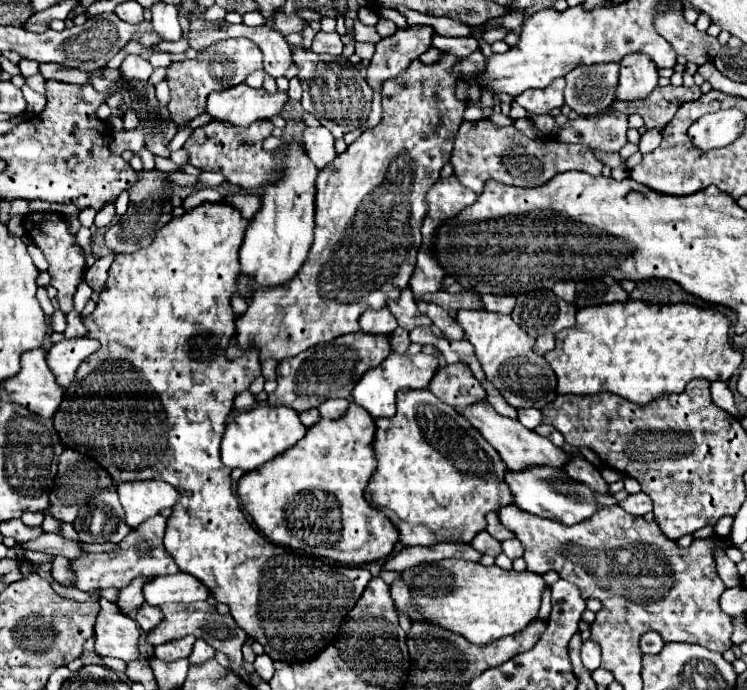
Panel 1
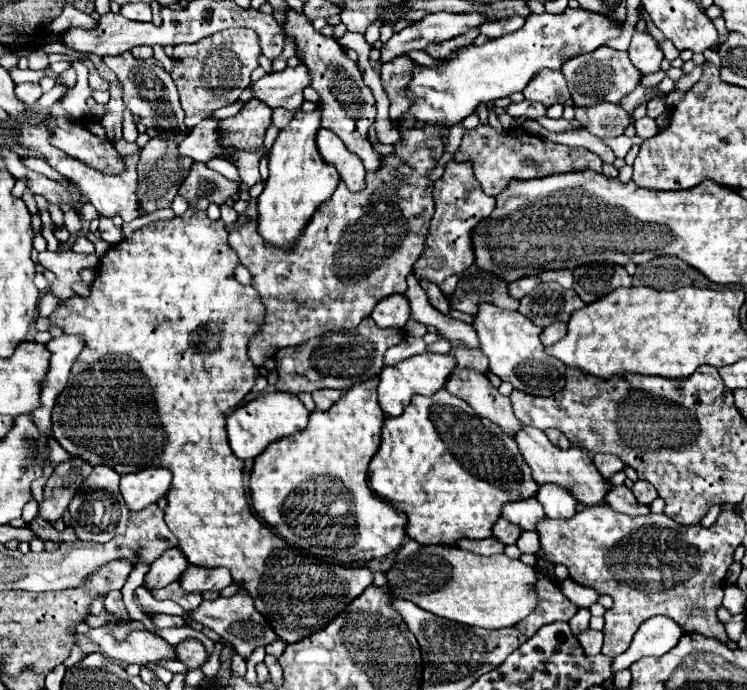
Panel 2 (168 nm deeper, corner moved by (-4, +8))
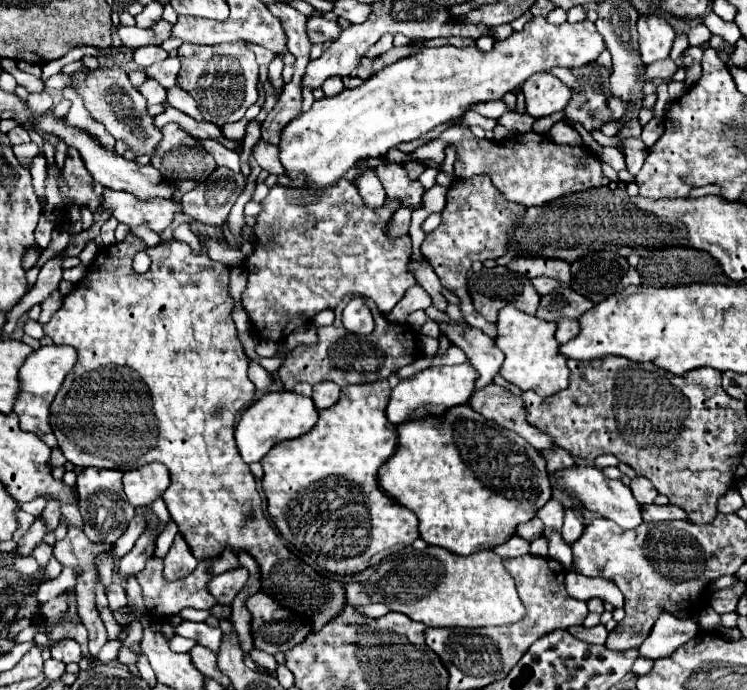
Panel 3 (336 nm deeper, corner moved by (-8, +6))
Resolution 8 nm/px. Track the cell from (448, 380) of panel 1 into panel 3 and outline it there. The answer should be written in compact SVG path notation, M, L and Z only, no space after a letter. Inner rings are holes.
M487 384L481 390L475 390L469 398L469 406L485 416L487 420L493 420L495 424L503 426L505 430L511 430L519 434L523 440L527 440L537 450L545 450L553 446L551 436L535 430L525 420L523 400L515 394L511 394L507 388L497 384Z

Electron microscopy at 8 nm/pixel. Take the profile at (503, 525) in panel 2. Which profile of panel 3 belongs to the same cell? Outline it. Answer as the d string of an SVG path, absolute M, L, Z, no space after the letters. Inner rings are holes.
M533 518L533 520L517 526L517 536L525 538L527 542L533 542L535 538L539 538L539 530L543 530L543 522L539 522L539 518Z

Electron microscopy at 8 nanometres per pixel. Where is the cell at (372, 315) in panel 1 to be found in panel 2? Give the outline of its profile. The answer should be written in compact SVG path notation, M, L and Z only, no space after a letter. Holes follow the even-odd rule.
M393 294L393 296L381 300L375 306L371 318L375 320L375 324L379 328L391 328L391 326L403 328L405 322L411 318L407 296L405 294Z

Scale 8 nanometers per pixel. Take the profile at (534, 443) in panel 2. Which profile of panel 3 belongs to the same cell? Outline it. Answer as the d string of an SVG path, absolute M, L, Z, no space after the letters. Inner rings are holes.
M581 464L581 466L569 466L569 468L563 468L563 470L557 470L553 474L553 484L561 492L565 492L567 496L577 498L583 508L587 508L591 512L597 512L603 518L609 518L609 520L617 522L625 530L635 528L643 522L641 514L639 514L639 504L633 498L631 490L621 480L609 480L601 470L597 470L593 466L583 466Z

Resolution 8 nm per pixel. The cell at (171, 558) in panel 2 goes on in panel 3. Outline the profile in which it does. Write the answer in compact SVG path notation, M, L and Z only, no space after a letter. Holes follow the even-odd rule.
M177 534L173 544L171 544L171 550L167 552L165 560L163 560L165 568L163 568L163 578L173 582L173 580L179 580L179 578L185 578L187 574L191 574L197 566L197 560L193 558L191 550L187 550L187 544L183 542L183 536Z

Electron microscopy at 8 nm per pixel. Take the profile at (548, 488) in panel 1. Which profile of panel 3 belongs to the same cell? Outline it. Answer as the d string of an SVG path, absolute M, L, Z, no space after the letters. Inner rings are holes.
M565 508L563 512L565 512L563 540L565 540L567 544L571 544L571 542L575 542L575 538L579 538L579 534L583 532L583 524L581 524L581 520L577 518L577 514L575 514L573 508Z

